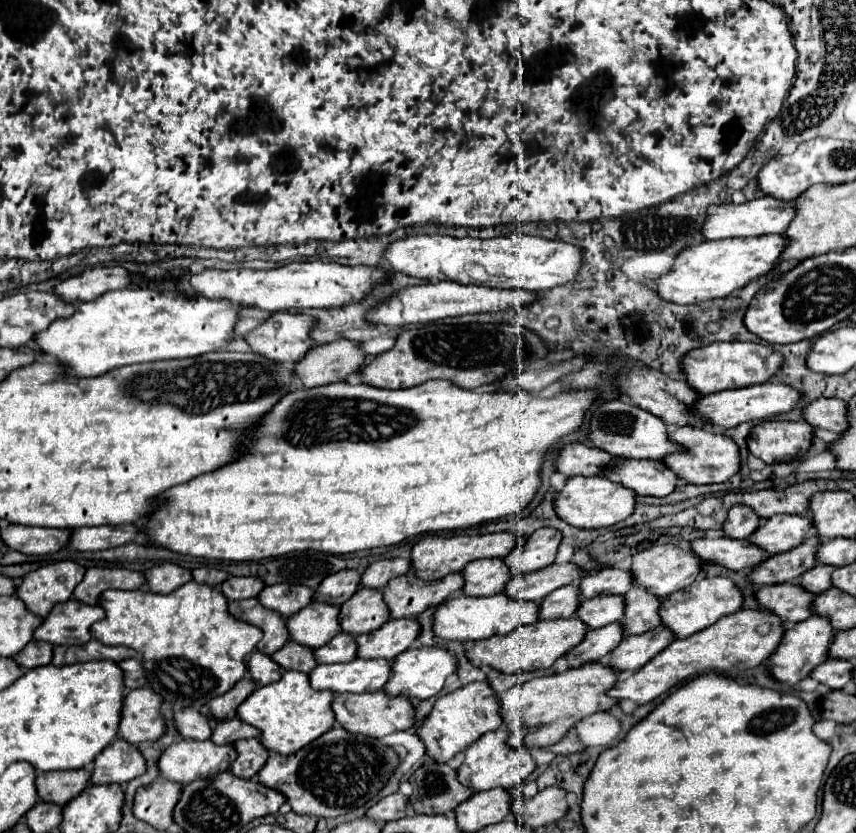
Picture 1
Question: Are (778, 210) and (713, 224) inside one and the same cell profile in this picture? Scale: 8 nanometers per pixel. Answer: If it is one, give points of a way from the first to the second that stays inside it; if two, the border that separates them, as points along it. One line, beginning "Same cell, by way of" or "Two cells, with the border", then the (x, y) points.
Same cell, by way of (745, 215)

